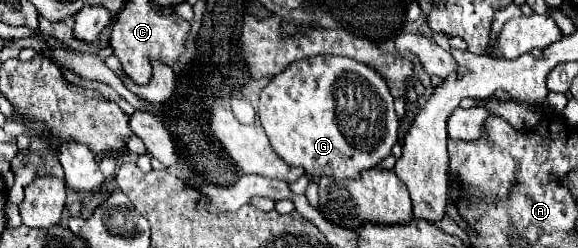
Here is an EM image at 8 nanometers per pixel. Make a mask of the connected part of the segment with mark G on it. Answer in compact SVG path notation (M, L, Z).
M327 55L305 57L287 65L275 75L259 97L259 119L275 153L293 167L303 167L317 177L329 175L337 179L357 177L363 169L373 169L383 157L391 155L391 147L397 143L399 119L393 109L393 97L385 79L369 65L351 57Z

